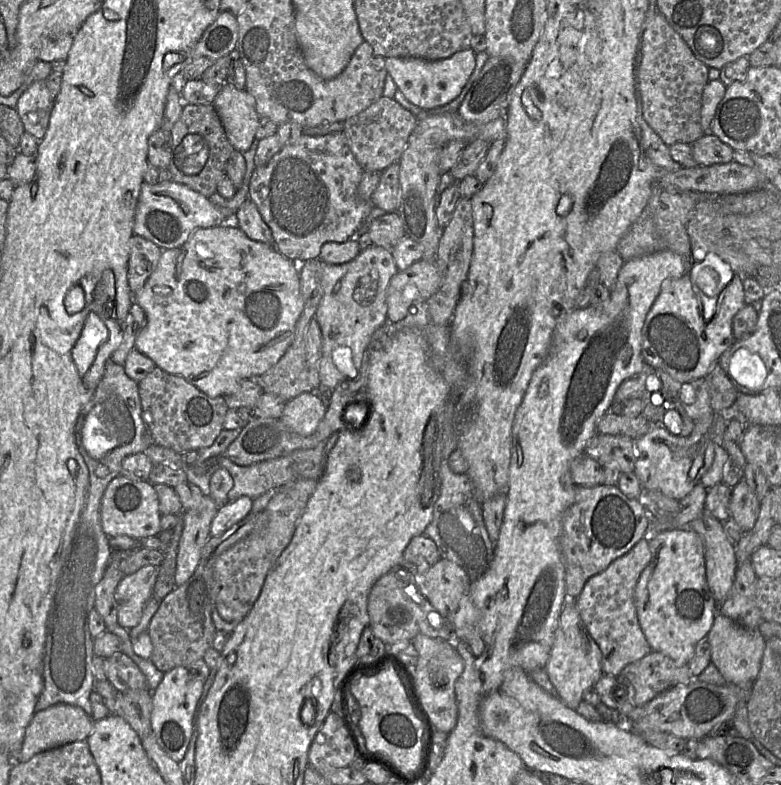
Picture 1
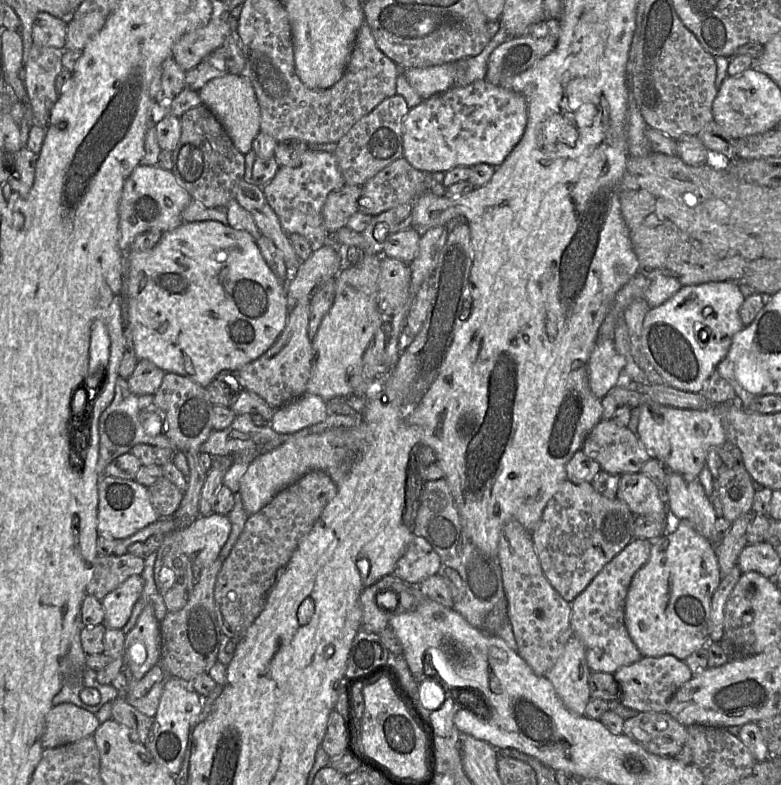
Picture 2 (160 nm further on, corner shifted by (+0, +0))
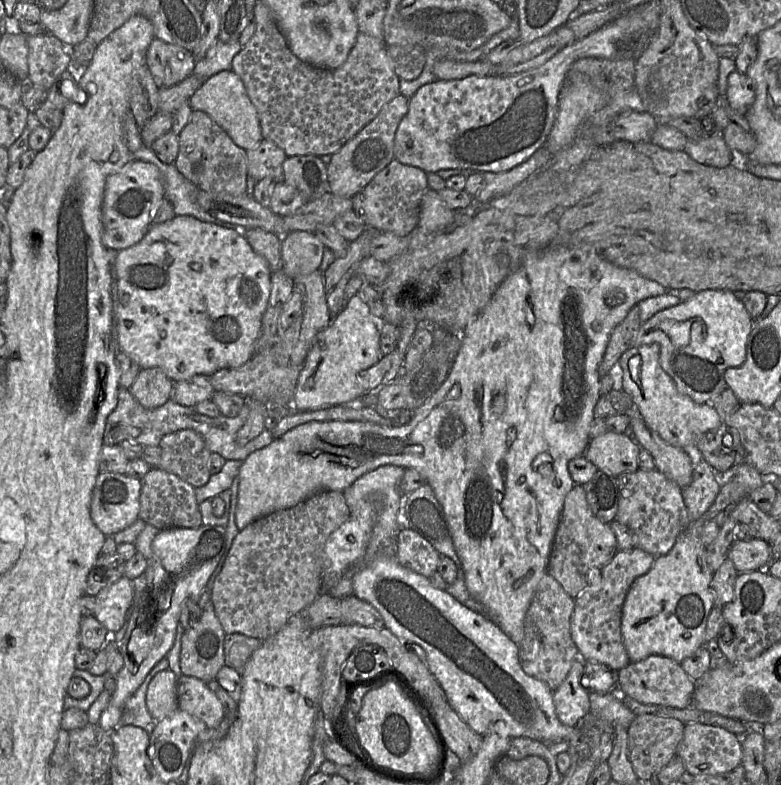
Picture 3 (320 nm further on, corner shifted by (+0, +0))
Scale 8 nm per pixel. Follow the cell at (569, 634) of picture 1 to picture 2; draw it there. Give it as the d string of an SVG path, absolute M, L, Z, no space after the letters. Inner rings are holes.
M572 636L546 677L568 710L577 715L585 715L587 703L591 698L589 688L591 672L583 643Z

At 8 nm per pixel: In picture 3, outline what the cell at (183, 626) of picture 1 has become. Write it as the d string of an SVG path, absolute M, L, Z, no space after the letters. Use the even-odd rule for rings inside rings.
M212 602L206 603L201 618L186 629L181 640L180 668L185 676L204 682L215 680L225 665L224 632Z

